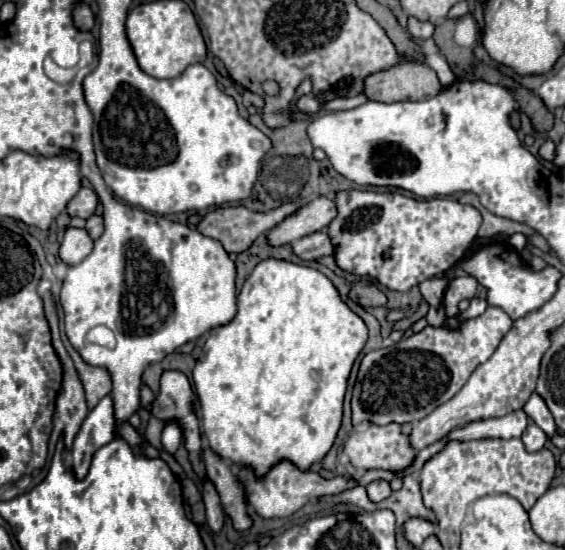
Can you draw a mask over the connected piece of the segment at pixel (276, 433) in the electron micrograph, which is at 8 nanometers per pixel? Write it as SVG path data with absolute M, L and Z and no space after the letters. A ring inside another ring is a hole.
M275 258L261 260L253 268L251 276L245 280L245 284L237 296L237 316L229 324L217 326L209 332L207 342L203 346L203 354L199 356L199 360L193 368L193 386L197 392L199 406L201 406L203 434L209 440L209 446L221 458L227 458L231 464L233 464L233 460L241 460L241 464L253 464L253 468L257 468L257 472L265 472L265 468L269 468L269 464L273 464L273 460L293 460L293 464L297 464L301 470L309 470L309 466L313 462L319 462L335 442L343 416L343 396L347 390L347 378L351 374L353 362L357 360L357 356L361 354L365 344L367 344L365 322L341 300L337 288L325 274L321 274L315 268L299 266L299 264L285 262L285 260L275 260Z

